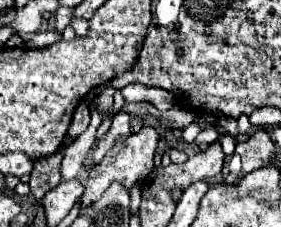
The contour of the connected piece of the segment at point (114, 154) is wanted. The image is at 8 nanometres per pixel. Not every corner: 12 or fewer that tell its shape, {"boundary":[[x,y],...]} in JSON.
{"boundary":[[143,126],[91,168],[81,208],[111,182],[127,188],[153,170],[159,134]]}

